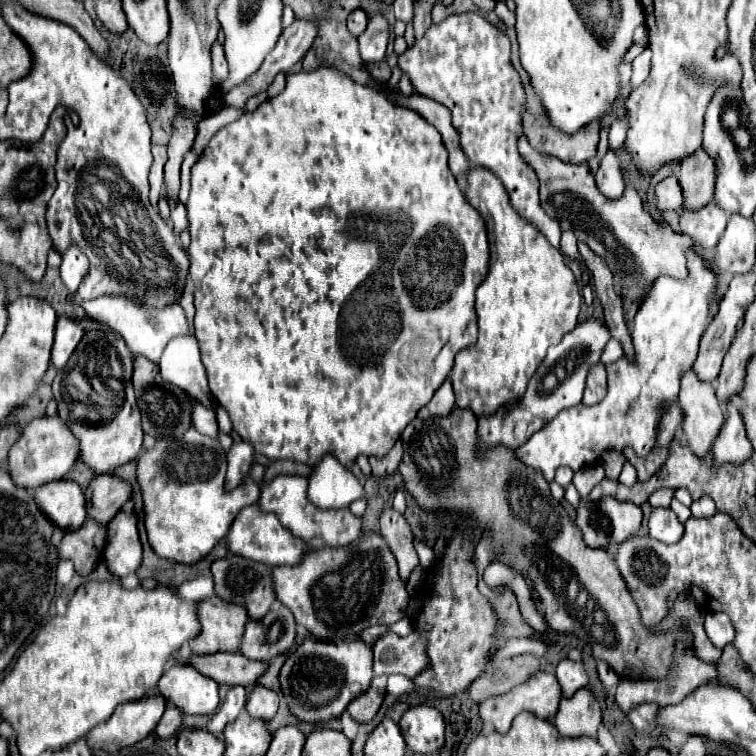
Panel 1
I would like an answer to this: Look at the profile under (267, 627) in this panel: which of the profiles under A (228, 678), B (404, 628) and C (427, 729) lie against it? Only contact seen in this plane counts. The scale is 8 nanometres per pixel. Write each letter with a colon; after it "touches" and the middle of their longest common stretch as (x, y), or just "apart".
A: touches (251, 659)
B: apart
C: apart

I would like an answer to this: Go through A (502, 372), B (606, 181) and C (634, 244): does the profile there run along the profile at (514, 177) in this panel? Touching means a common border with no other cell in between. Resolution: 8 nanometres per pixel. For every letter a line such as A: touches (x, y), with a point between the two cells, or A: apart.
A: touches (514, 208)
B: apart
C: touches (538, 184)

